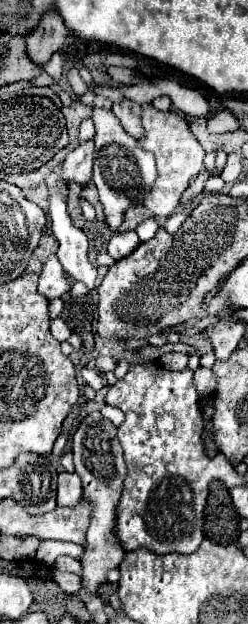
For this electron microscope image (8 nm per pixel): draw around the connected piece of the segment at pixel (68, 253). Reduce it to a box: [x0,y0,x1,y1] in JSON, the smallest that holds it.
[48,192,96,299]

